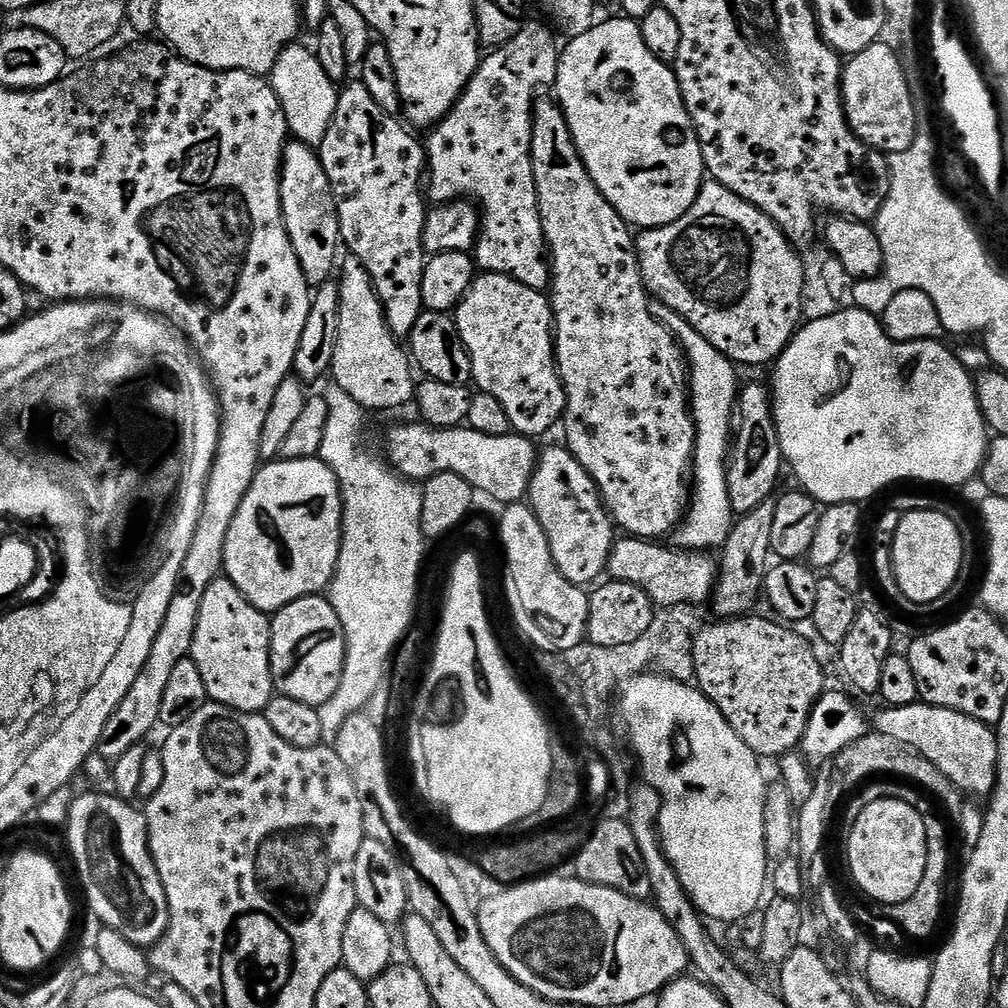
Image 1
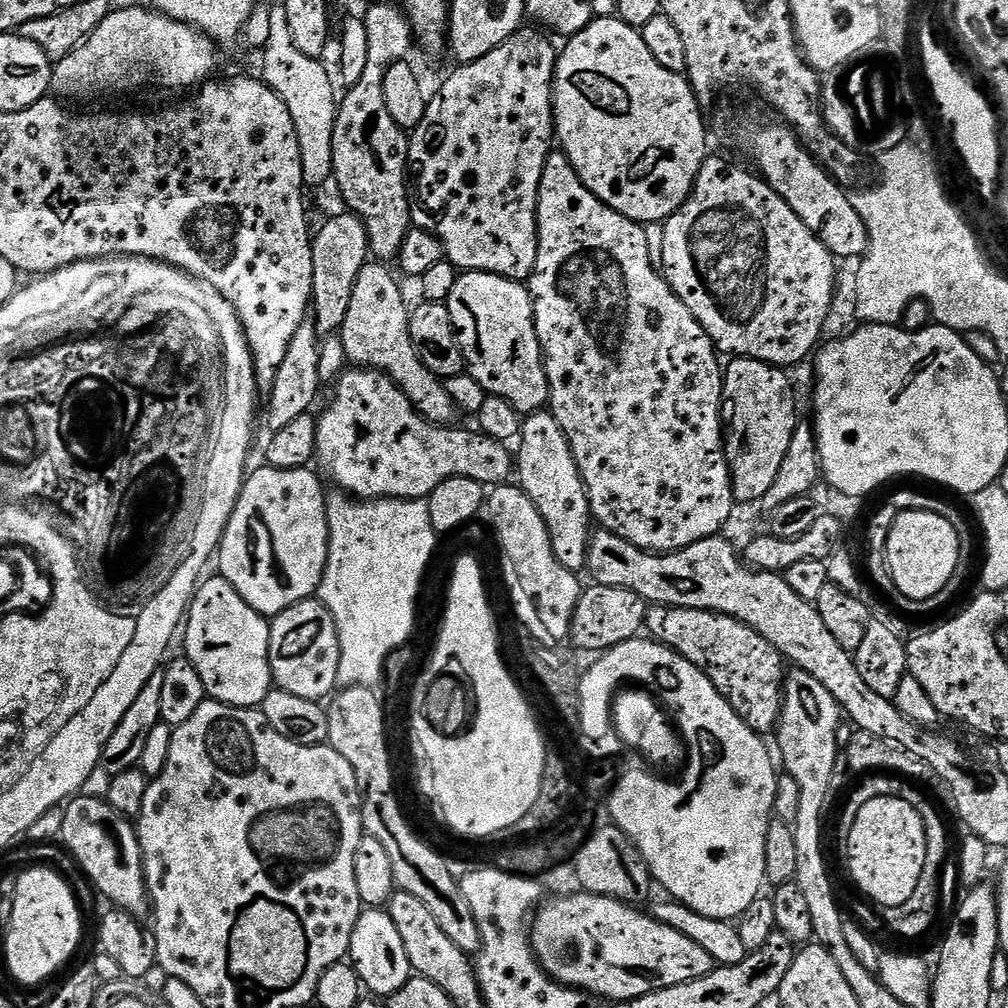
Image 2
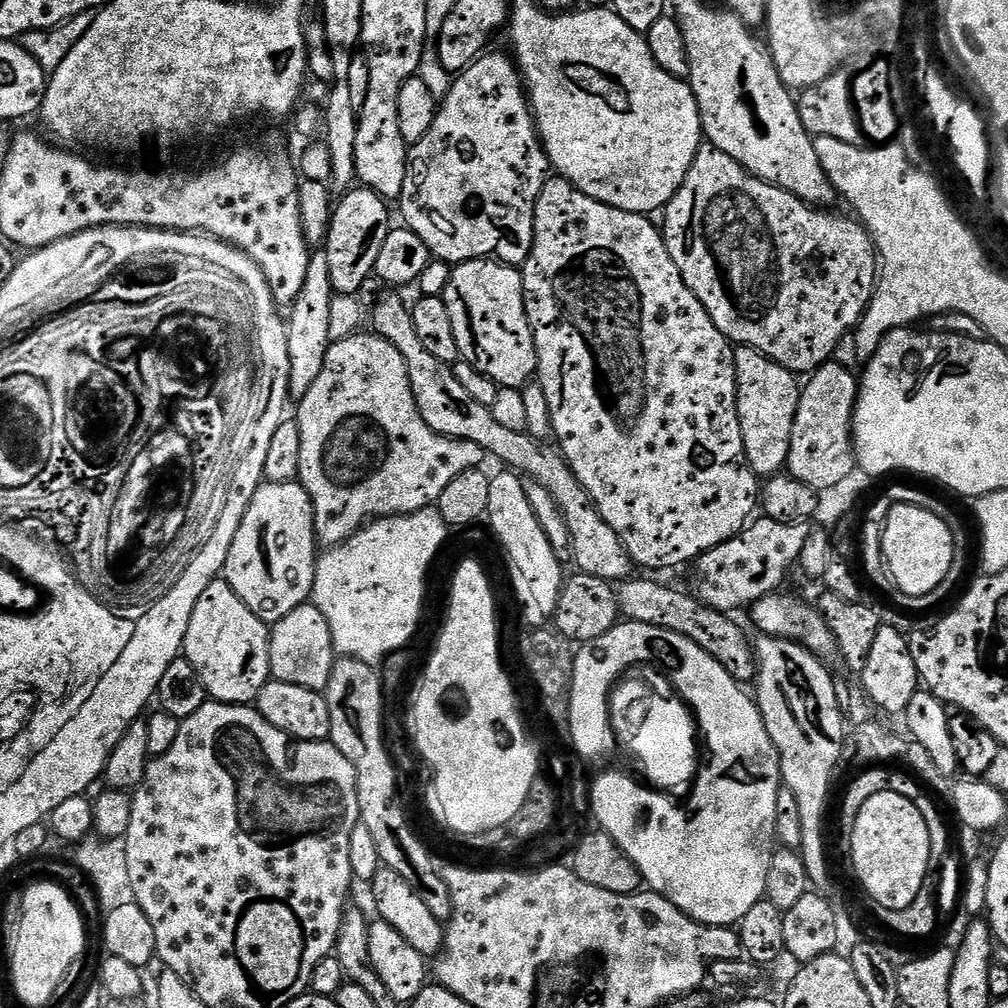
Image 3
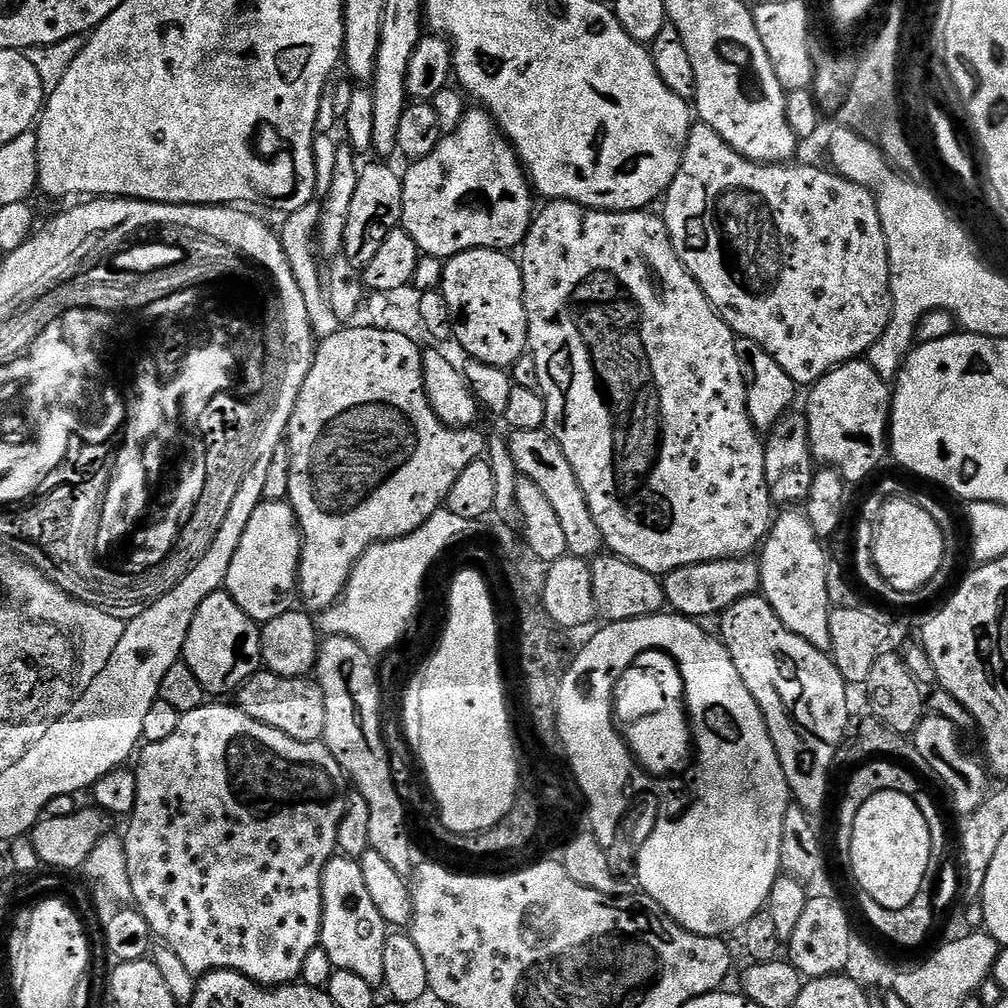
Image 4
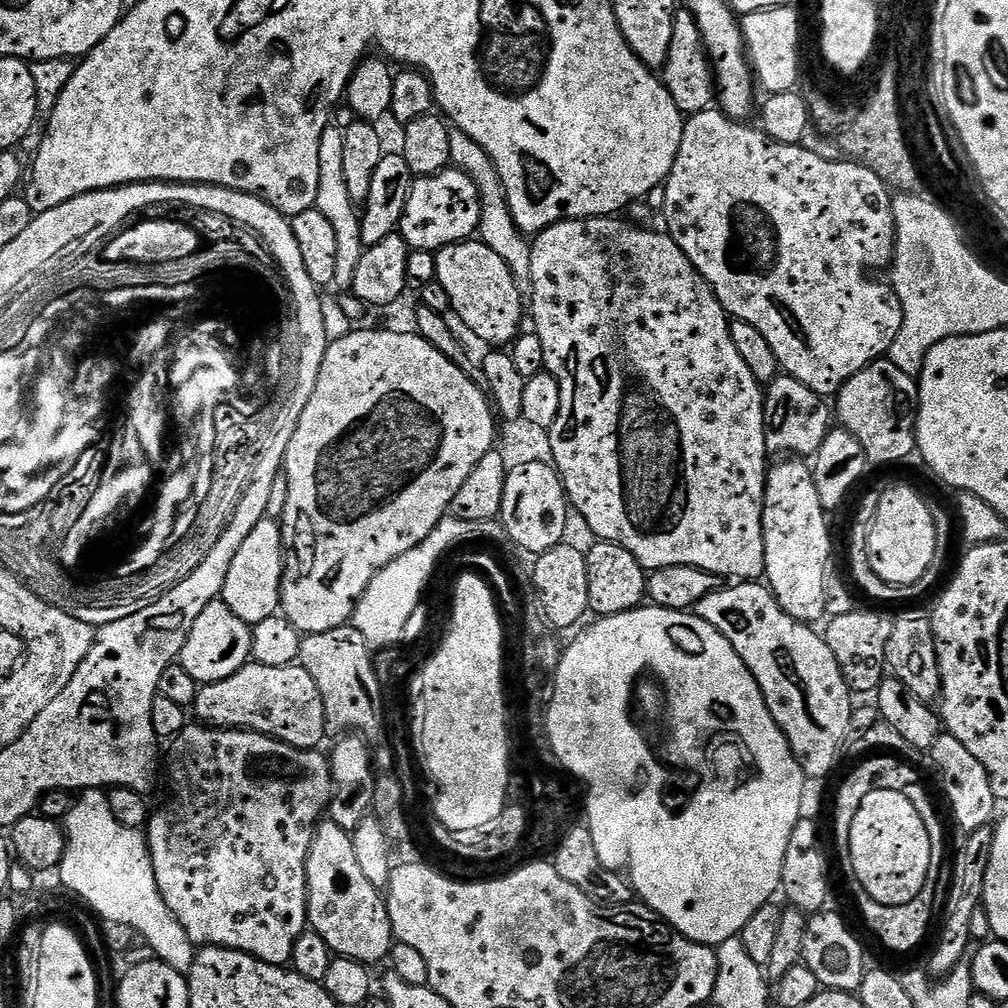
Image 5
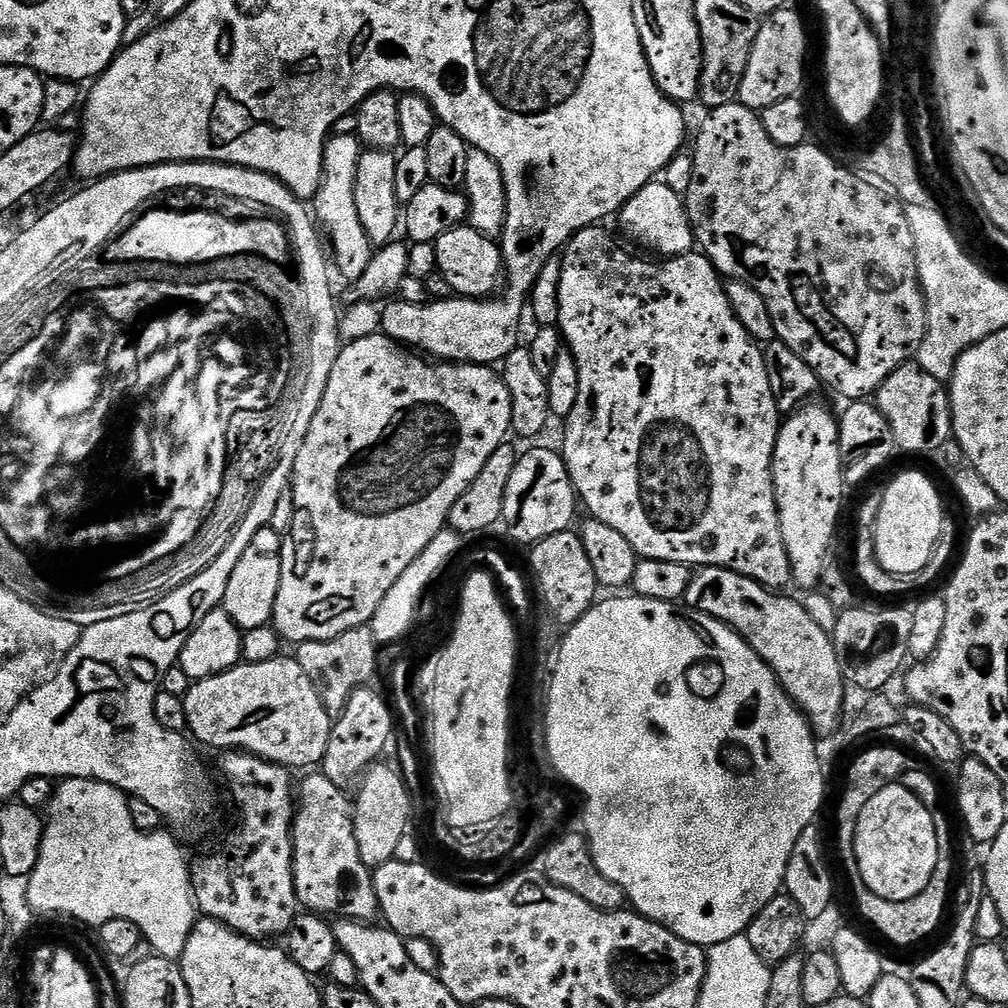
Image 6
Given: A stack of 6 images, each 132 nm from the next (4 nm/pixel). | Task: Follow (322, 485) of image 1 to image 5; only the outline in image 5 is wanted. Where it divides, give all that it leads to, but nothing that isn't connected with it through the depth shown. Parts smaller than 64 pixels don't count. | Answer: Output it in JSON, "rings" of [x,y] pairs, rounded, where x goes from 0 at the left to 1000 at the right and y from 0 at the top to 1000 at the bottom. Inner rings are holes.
{"rings":[[[262,515],[248,526],[244,538],[232,550],[232,558],[228,558],[228,565],[224,569],[224,577],[220,594],[240,617],[246,620],[260,617],[260,613],[275,610],[280,603],[280,580],[282,571],[282,536],[278,533],[279,521],[275,517]]]}

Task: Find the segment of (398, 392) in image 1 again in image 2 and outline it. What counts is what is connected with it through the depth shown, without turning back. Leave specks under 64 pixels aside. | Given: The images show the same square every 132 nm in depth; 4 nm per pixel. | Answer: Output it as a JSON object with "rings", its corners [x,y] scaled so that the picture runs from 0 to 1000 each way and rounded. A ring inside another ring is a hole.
{"rings":[[[372,256],[366,257],[351,280],[351,292],[343,308],[343,319],[339,319],[335,335],[345,352],[345,361],[354,365],[369,365],[381,369],[403,391],[414,409],[428,421],[444,423],[454,413],[452,400],[442,391],[438,374],[433,373],[415,355],[411,339],[407,339],[407,302],[401,299],[401,290],[393,279],[394,271],[388,270],[384,261]]]}

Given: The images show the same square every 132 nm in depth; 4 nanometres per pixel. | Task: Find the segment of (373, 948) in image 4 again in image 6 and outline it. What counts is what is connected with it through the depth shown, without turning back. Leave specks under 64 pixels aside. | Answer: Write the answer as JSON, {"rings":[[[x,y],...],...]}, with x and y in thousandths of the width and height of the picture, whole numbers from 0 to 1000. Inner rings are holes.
{"rings":[[[320,768],[306,770],[296,778],[296,793],[292,798],[290,812],[290,866],[294,891],[302,897],[307,906],[316,907],[322,911],[344,911],[369,915],[374,912],[377,896],[371,887],[369,865],[365,858],[359,855],[355,847],[353,834],[353,814],[351,813],[351,798],[348,793],[341,791],[342,785],[327,772]]]}

